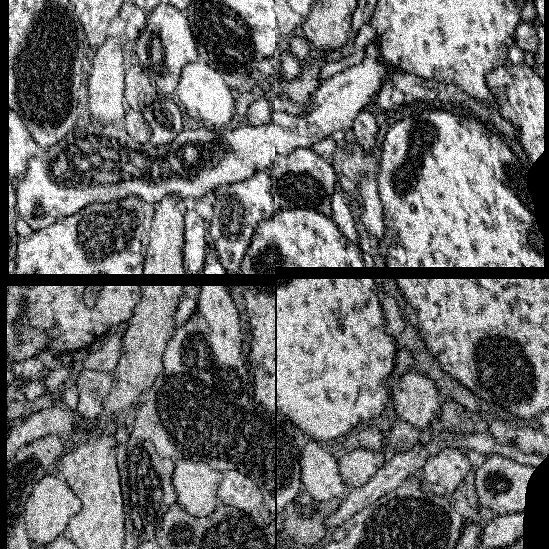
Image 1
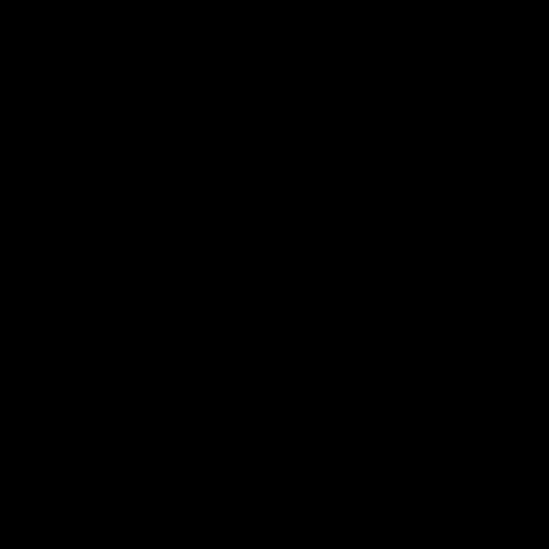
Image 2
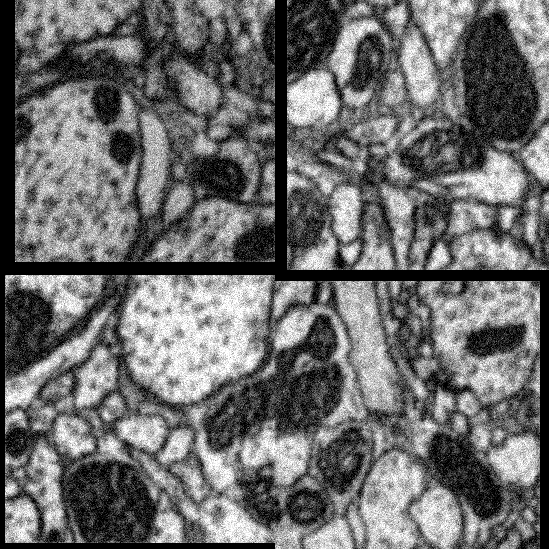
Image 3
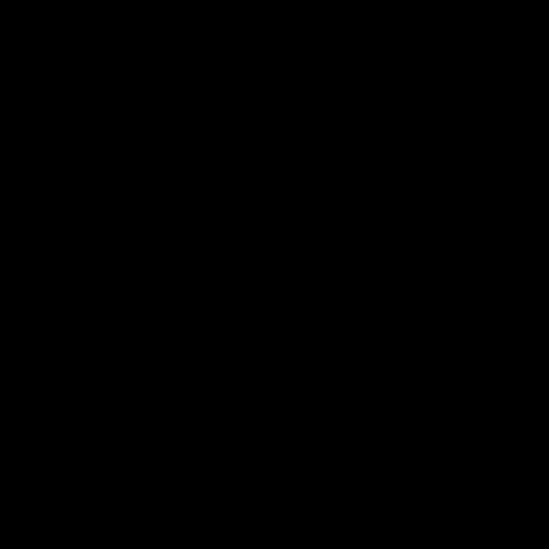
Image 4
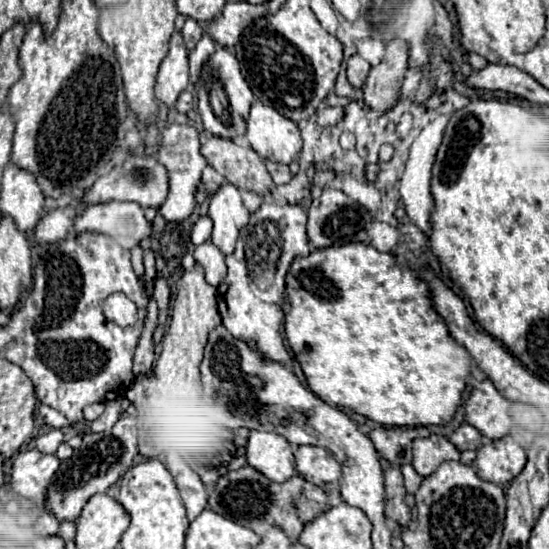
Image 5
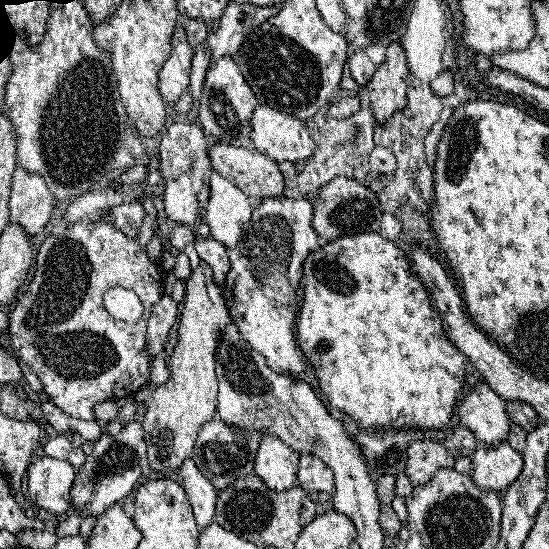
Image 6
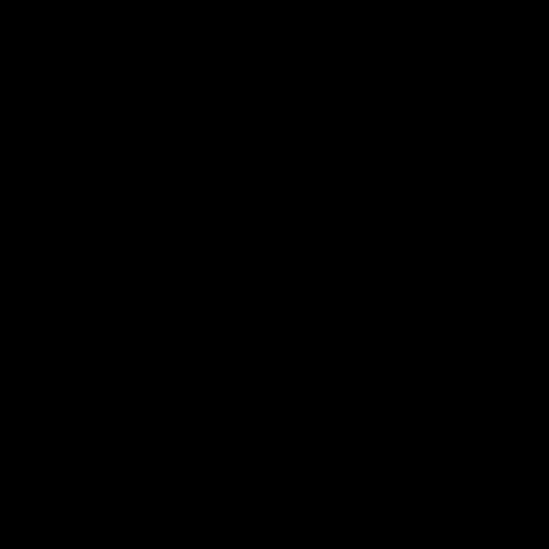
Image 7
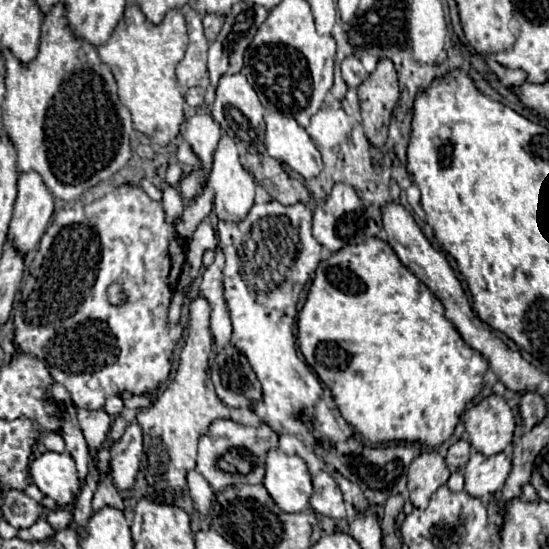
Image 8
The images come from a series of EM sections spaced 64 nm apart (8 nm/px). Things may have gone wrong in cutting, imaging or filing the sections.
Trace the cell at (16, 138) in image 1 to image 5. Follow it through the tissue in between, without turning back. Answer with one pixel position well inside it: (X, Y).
(23, 199)

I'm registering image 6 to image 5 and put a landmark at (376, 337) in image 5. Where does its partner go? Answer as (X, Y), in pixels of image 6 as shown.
(381, 332)

